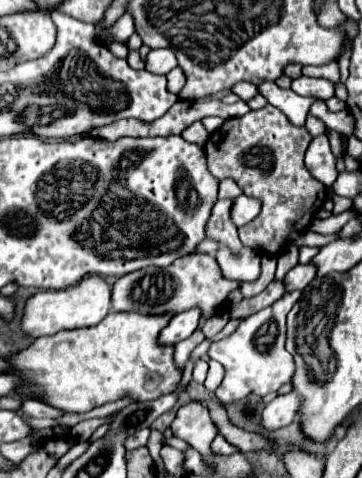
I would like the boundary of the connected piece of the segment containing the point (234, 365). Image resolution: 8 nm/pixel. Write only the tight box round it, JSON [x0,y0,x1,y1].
[209,292,301,404]

